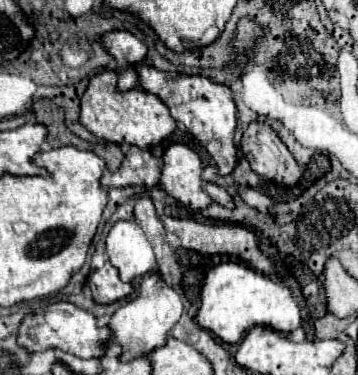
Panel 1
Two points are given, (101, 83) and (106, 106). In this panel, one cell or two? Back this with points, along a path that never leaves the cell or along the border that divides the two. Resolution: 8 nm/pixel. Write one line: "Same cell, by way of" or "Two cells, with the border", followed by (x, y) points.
Same cell, by way of (108, 102)

